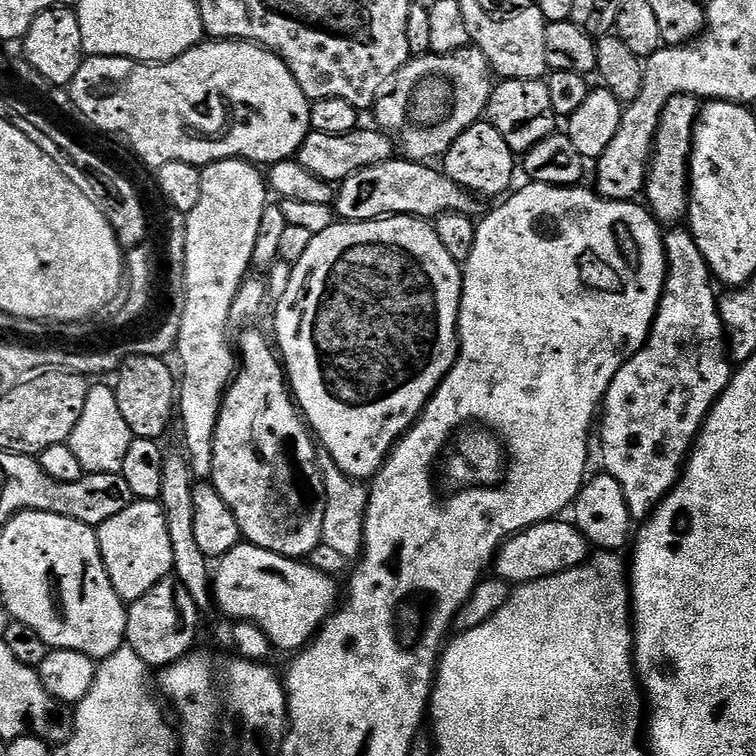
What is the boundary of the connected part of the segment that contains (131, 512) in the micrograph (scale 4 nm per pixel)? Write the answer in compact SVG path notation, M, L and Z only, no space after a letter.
M133 499L132 504L126 506L126 510L122 510L122 514L114 514L114 518L110 518L110 522L100 524L98 535L100 553L106 570L110 574L110 582L121 600L131 602L142 598L142 594L146 594L146 590L158 586L158 582L169 579L174 562L174 550L170 544L170 530L166 530L164 507L160 505L159 500Z

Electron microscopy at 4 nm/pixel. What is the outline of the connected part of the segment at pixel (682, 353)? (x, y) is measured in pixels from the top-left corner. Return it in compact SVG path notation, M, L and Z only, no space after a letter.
M671 227L663 237L668 275L665 276L664 293L660 295L660 309L656 311L652 333L638 354L629 358L612 379L604 395L602 419L598 424L600 452L604 455L603 471L622 486L622 494L626 494L628 509L636 522L649 519L656 505L675 488L709 412L717 407L720 395L728 389L734 375L734 364L724 353L726 329L720 319L718 295L712 289L714 280L708 263L687 227Z

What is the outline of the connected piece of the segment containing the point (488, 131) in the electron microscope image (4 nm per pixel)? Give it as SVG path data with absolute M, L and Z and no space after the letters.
M487 122L467 128L442 158L443 172L451 180L458 182L458 186L480 198L503 197L513 187L512 179L516 176L516 168L518 172L517 153L512 152L510 146L506 146L506 138L502 138L502 134L498 134L498 130L494 130L494 126Z

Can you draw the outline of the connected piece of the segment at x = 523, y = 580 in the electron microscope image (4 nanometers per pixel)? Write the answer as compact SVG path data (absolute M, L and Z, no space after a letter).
M564 518L547 520L541 524L522 530L517 536L505 540L496 554L494 572L499 579L510 586L529 584L566 570L574 570L580 564L587 564L590 559L588 539L577 530L575 523L564 521Z

